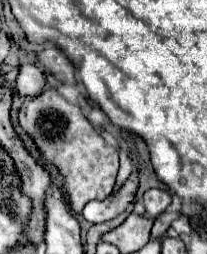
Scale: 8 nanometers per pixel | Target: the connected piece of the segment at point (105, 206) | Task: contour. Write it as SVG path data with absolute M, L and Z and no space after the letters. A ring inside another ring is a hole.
M134 167L132 177L124 183L124 187L120 189L120 193L118 193L116 197L108 197L108 199L104 199L104 201L90 201L90 203L84 207L84 211L82 211L84 219L90 221L90 223L104 223L104 221L108 221L108 219L114 219L114 217L120 215L120 213L126 209L126 205L132 201L136 187L138 187L138 169Z

